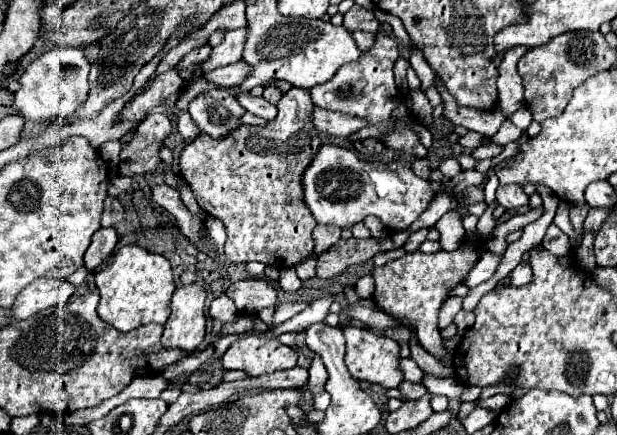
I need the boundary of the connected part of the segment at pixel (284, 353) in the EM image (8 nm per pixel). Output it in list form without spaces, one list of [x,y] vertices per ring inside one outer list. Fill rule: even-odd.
[[[245,337],[235,341],[221,359],[225,369],[243,369],[249,375],[257,377],[263,373],[275,373],[295,367],[297,351],[283,345],[279,339]]]

